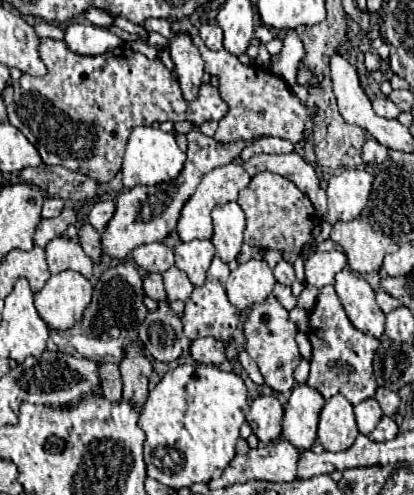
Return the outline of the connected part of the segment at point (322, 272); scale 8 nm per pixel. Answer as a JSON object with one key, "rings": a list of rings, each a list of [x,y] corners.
{"rings":[[[315,251],[305,261],[305,279],[317,289],[335,283],[335,273],[341,271],[347,263],[345,253],[341,251]]]}

